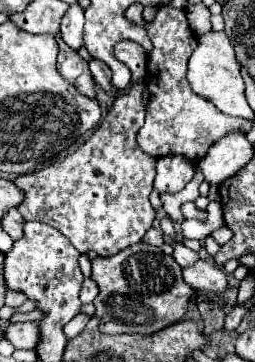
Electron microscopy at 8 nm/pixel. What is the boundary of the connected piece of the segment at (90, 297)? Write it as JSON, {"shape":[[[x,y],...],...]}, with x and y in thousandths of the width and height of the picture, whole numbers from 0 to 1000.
{"shape":[[[341,768],[341,773],[325,779],[325,796],[318,796],[318,812],[310,812],[310,829],[318,829],[325,840],[357,840],[357,834],[373,829],[380,807],[388,807],[388,796],[380,796],[373,773]]]}

